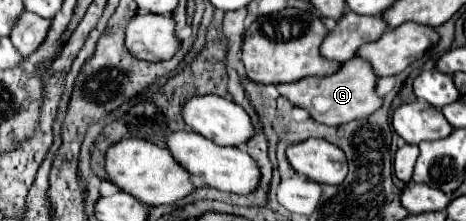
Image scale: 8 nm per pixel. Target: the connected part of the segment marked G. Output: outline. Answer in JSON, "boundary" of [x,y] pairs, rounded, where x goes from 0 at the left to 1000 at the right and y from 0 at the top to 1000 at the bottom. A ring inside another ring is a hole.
{"boundary":[[[758,258],[753,276],[736,285],[736,303],[719,339],[655,348],[633,376],[594,385],[594,403],[624,466],[659,493],[676,548],[723,575],[723,566],[740,566],[762,538],[792,529],[800,502],[809,502],[822,475],[822,448],[805,412],[805,376],[809,376],[809,339],[800,330],[796,285],[775,258]]]}

